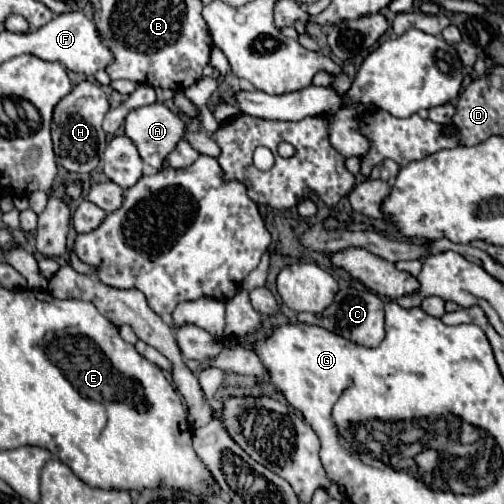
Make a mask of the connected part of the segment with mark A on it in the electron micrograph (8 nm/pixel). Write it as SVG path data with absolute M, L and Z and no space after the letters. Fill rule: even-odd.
M149 104L149 106L141 106L135 108L127 114L125 118L125 134L135 142L143 162L147 166L151 166L153 170L159 170L163 166L165 156L177 146L177 142L183 138L185 134L185 118L171 112L169 108L165 108L163 104Z

